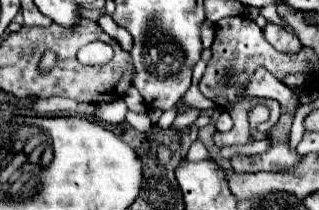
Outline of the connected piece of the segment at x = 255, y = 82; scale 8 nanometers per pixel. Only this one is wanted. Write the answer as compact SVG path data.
M263 67L257 69L251 77L251 81L245 85L245 97L247 99L275 99L279 101L281 107L289 107L293 109L297 105L297 95L285 87L279 79L275 79L269 71L265 71Z

